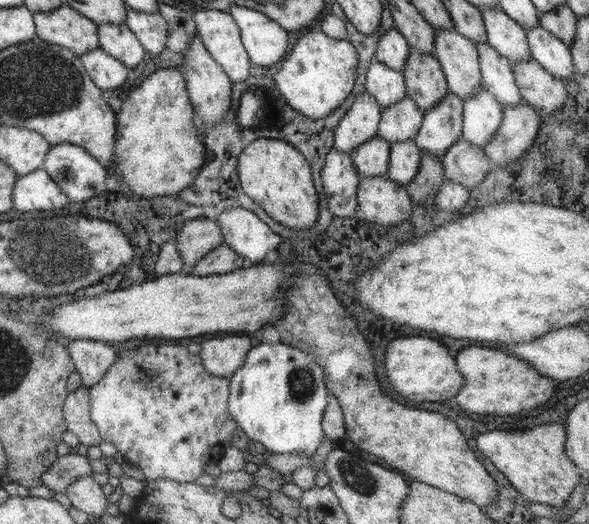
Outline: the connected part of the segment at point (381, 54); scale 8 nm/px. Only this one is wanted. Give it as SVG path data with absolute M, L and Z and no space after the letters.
M396 27L390 28L378 41L376 60L384 61L388 67L403 72L410 55L410 44Z

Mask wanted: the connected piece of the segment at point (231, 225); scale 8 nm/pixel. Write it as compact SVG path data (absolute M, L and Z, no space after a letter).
M238 206L222 211L216 219L224 234L224 243L253 264L262 262L266 254L282 242L256 213L246 208Z

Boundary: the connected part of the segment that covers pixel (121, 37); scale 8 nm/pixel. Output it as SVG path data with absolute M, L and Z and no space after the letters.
M102 23L98 25L98 36L100 47L129 69L140 64L146 56L142 43L126 23Z

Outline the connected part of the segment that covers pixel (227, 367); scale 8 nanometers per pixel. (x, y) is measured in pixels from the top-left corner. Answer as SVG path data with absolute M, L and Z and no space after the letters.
M231 334L226 338L204 340L199 355L204 369L216 377L231 378L244 364L252 347L252 340L242 334Z

